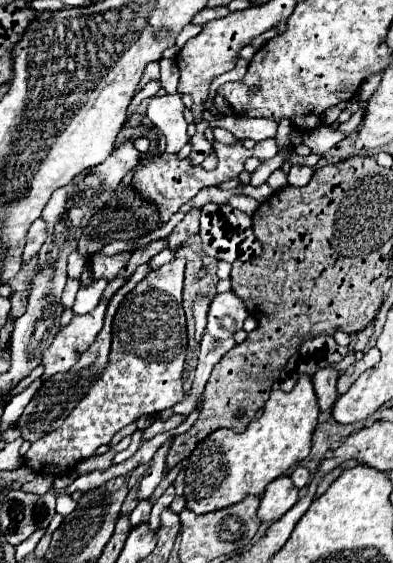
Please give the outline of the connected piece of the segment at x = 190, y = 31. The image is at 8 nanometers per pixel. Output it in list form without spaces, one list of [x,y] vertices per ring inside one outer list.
[[[187,24],[187,26],[181,30],[179,38],[177,38],[177,48],[181,48],[187,40],[191,40],[193,36],[197,36],[201,30],[203,30],[203,26],[197,26],[197,24]]]

